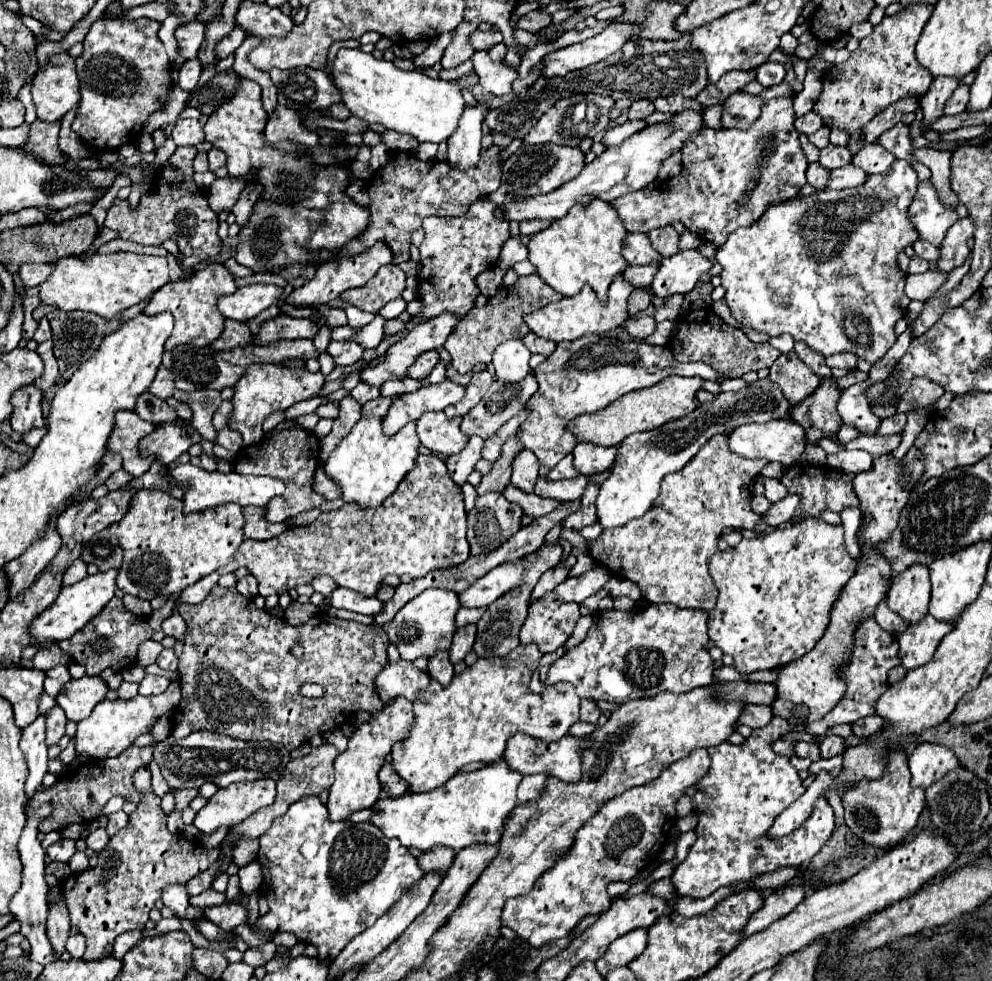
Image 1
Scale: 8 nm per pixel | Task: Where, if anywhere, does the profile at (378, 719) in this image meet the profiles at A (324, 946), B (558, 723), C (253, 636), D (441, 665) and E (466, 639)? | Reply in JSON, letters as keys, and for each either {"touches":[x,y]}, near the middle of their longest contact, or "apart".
{"A":{"touches":[328,817]},"B":{"touches":[409,732]},"C":{"touches":[378,711]},"D":"apart","E":"apart"}

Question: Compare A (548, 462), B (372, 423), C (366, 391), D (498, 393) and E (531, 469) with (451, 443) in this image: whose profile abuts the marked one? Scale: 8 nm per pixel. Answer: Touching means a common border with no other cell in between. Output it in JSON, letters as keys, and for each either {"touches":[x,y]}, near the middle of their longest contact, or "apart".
{"A":"apart","B":{"touches":[417,433]},"C":"apart","D":{"touches":[460,428]},"E":"apart"}

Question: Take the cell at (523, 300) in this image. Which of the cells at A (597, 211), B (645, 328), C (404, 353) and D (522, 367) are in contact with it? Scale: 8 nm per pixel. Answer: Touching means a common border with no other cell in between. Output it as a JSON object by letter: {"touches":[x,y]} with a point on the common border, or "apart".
{"A":{"touches":[549,285]},"B":"apart","C":{"touches":[451,331]},"D":{"touches":[500,343]}}

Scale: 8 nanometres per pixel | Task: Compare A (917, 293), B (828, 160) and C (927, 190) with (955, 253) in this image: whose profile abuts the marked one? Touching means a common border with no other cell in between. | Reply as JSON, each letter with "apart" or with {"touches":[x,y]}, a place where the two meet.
{"A":{"touches":[941,269]},"B":"apart","C":{"touches":[947,232]}}

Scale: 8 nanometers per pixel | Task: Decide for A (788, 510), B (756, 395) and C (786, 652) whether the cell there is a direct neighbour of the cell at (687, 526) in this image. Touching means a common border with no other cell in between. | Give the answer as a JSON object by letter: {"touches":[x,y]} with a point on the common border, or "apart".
{"A":{"touches":[764,520]},"B":{"touches":[661,482]},"C":{"touches":[712,579]}}

